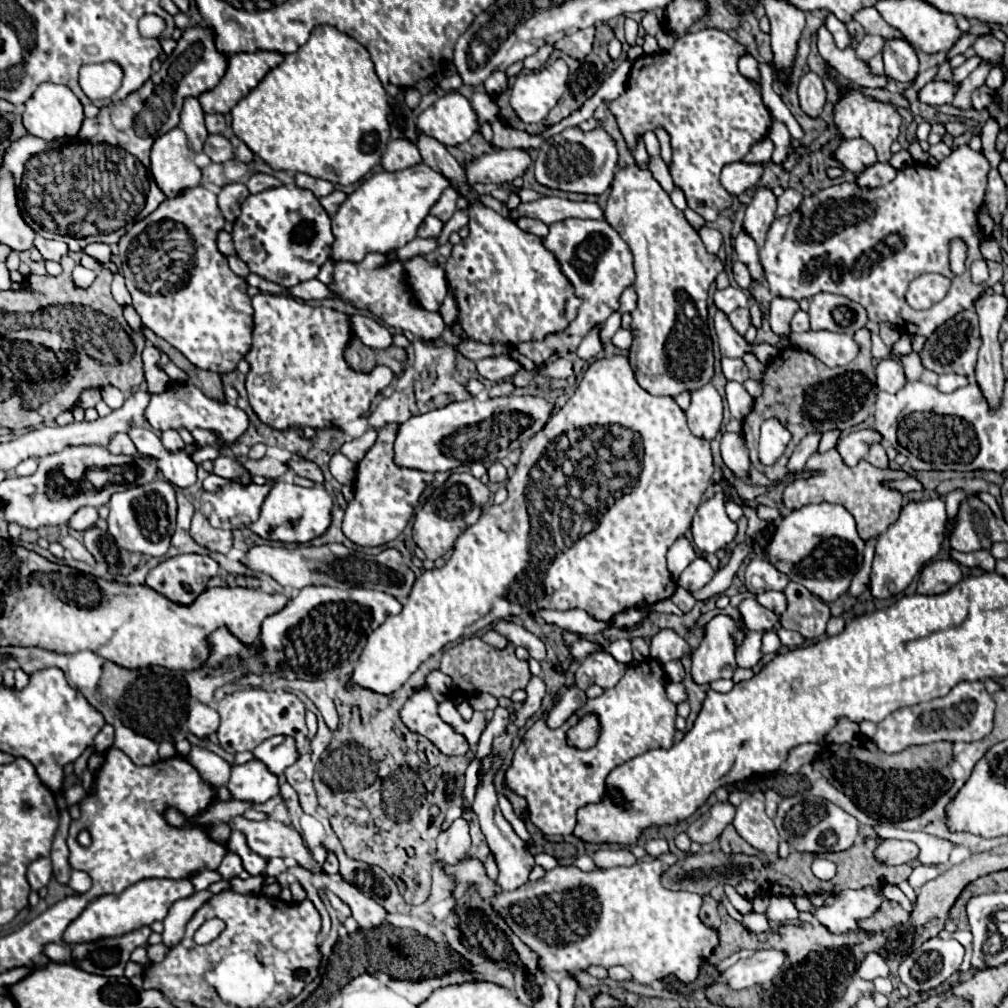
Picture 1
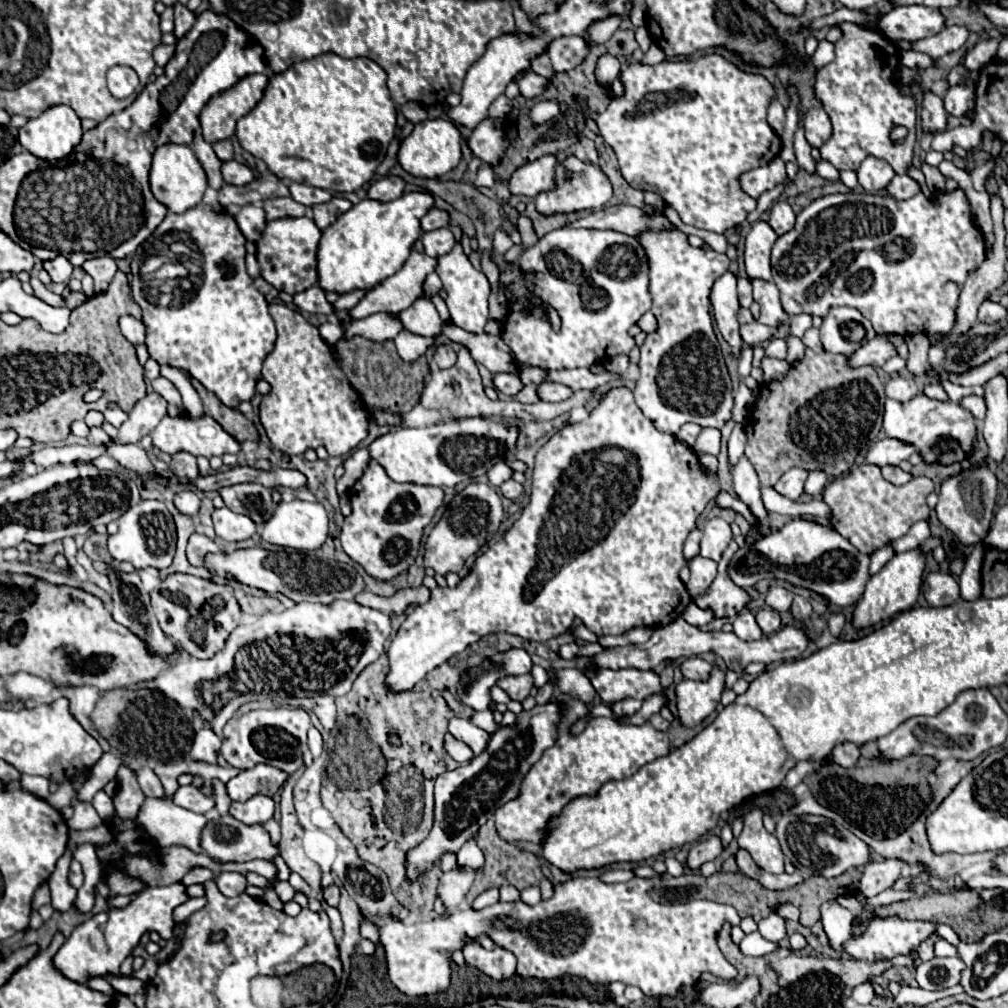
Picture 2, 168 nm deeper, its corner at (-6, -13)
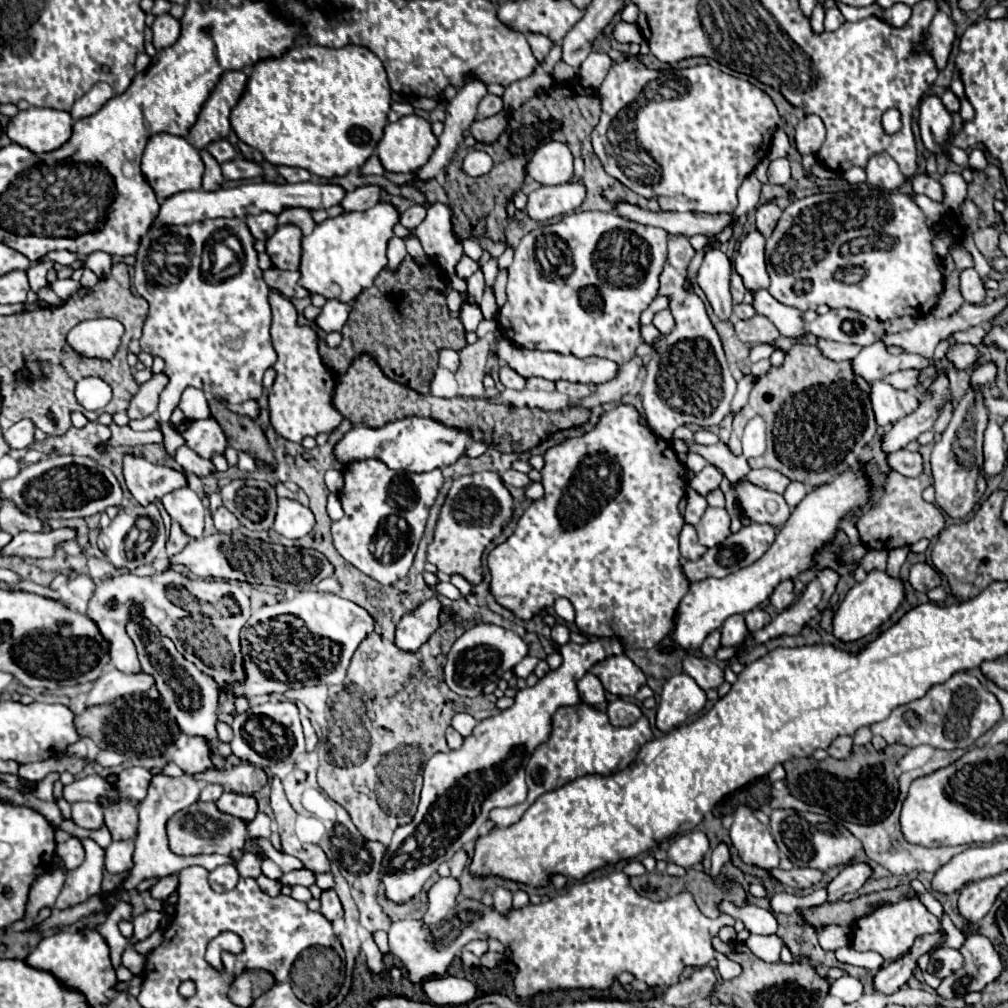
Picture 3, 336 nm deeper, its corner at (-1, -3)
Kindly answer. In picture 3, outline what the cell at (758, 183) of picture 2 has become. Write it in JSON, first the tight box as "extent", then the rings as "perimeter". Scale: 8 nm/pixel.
{"extent":[768,158,790,184],"perimeter":[[[778,158],[770,162],[768,180],[770,184],[786,184],[790,180],[790,164],[786,158]]]}

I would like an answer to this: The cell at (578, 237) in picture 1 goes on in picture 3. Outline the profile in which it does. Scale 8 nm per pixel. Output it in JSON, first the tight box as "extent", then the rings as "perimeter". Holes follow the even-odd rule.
{"extent":[498,212,670,364],"perimeter":[[[578,212],[568,214],[556,224],[540,226],[532,230],[528,236],[522,238],[522,242],[516,246],[514,262],[508,268],[508,300],[498,312],[498,324],[504,330],[504,336],[508,340],[514,340],[514,344],[532,348],[532,350],[550,350],[560,354],[574,354],[576,358],[586,356],[604,356],[608,360],[614,360],[616,364],[624,364],[634,356],[636,346],[640,340],[640,314],[650,306],[650,302],[658,294],[658,276],[662,272],[662,266],[666,262],[666,242],[670,234],[660,228],[644,226],[638,222],[624,220],[622,216],[614,212]],[[554,232],[554,234],[550,234]],[[558,232],[562,240],[562,250],[558,252]],[[538,240],[544,240],[544,248],[550,248],[552,252],[552,266],[558,268],[570,260],[572,272],[568,276],[546,276],[536,260],[536,248]],[[560,256],[560,258],[558,258]],[[596,288],[596,296],[586,296],[584,290]]]}

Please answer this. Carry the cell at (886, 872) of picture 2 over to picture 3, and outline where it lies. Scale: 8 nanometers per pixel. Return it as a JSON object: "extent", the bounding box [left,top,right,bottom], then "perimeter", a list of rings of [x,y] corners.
{"extent":[828,862,872,902],"perimeter":[[[850,862],[844,870],[828,884],[828,902],[836,902],[846,892],[858,892],[860,886],[872,876],[872,866],[866,862]]]}

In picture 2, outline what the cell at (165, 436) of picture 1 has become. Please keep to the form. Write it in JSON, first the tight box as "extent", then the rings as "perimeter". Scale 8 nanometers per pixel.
{"extent":[169,452,199,478],"perimeter":[[[177,452],[169,464],[169,468],[177,474],[177,476],[183,476],[183,478],[199,478],[199,466],[197,466],[197,460],[193,454],[187,454],[187,452]]]}

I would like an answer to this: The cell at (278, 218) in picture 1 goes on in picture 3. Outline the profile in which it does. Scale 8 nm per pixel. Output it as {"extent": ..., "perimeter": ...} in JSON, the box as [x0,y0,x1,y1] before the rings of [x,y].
{"extent":[266,224,302,270],"perimeter":[[[296,224],[278,226],[266,240],[266,254],[278,270],[298,270],[302,230]]]}

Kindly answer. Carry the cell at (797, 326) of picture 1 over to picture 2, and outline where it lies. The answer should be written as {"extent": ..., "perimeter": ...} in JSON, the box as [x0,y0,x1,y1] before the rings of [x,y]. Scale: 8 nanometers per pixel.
{"extent":[801,328,823,354],"perimeter":[[[817,328],[807,330],[801,340],[803,340],[803,344],[805,344],[807,348],[811,348],[815,354],[821,354],[821,352],[823,352],[823,344],[821,344],[821,340],[819,340],[819,330],[817,330]]]}

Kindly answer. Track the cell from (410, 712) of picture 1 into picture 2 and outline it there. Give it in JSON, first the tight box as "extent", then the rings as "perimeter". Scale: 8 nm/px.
{"extent":[445,732,473,764],"perimeter":[[[449,732],[445,734],[445,750],[451,754],[451,758],[455,758],[461,764],[465,764],[465,762],[469,762],[473,758],[473,750],[465,742],[451,736]]]}

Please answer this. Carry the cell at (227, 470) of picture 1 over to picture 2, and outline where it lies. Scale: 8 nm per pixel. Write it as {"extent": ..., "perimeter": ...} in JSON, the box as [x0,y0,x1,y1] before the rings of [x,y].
{"extent":[219,484,275,528],"perimeter":[[[239,484],[219,490],[225,506],[237,514],[249,516],[259,528],[273,516],[275,506],[271,490],[259,484]]]}

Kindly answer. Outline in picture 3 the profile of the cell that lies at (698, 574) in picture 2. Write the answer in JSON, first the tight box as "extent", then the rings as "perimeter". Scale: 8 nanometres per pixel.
{"extent":[680,524,708,560],"perimeter":[[[684,524],[682,532],[680,532],[680,552],[682,552],[682,556],[684,556],[686,560],[698,560],[706,550],[708,550],[708,548],[698,542],[694,526]]]}

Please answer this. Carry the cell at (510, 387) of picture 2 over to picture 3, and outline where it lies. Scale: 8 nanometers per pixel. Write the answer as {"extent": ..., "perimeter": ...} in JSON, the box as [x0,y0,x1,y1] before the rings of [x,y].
{"extent":[500,366,526,390],"perimeter":[[[502,366],[500,368],[500,382],[506,386],[506,388],[514,388],[514,390],[522,390],[526,386],[526,378],[522,378],[520,374],[516,374],[512,368],[508,366]]]}

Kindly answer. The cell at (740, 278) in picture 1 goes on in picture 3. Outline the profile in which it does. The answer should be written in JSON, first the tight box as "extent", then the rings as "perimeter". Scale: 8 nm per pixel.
{"extent":[732,272,746,304],"perimeter":[[[732,272],[732,300],[734,300],[734,304],[740,304],[744,294],[746,294],[746,288],[742,284],[742,278],[738,276],[738,272]]]}

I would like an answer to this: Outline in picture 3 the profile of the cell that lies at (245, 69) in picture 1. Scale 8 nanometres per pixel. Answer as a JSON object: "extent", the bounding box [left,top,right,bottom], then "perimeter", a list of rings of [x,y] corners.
{"extent":[188,70,248,148],"perimeter":[[[240,70],[224,72],[212,90],[210,98],[202,106],[196,124],[192,126],[188,140],[196,148],[206,148],[212,140],[226,138],[230,134],[230,112],[246,90],[248,76]]]}

